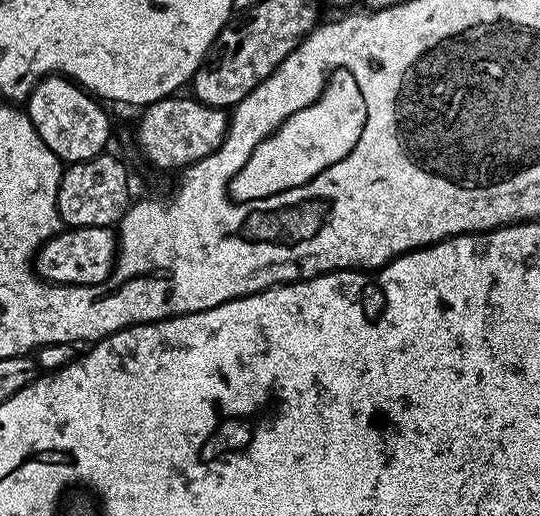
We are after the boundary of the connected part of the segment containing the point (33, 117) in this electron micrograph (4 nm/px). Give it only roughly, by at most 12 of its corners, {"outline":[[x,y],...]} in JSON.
{"outline":[[38,78],[25,102],[64,163],[108,148],[111,121],[86,89]]}

